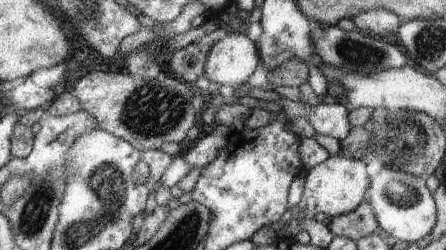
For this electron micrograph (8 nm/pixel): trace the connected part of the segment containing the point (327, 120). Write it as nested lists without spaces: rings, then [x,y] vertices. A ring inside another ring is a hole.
[[[279,98],[279,105],[285,106],[291,112],[291,116],[301,117],[301,114],[305,114],[307,121],[319,135],[335,138],[340,142],[347,139],[352,129],[348,109],[329,99],[325,99],[318,106],[301,106],[297,102]]]

